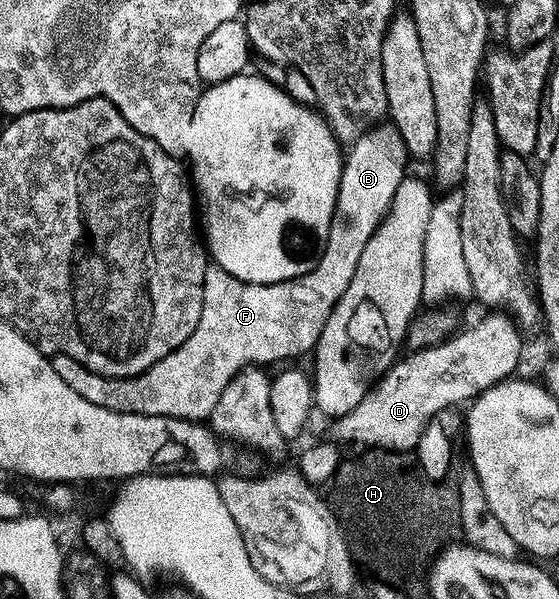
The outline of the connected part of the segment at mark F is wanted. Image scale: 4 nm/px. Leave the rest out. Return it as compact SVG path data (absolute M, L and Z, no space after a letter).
M319 262L307 275L294 280L283 280L279 284L245 284L237 277L230 276L223 268L208 266L203 283L203 313L197 330L193 330L191 337L181 347L158 360L153 366L149 366L149 370L125 378L99 376L72 356L66 356L60 351L56 351L55 356L50 357L50 362L53 370L61 374L62 380L76 394L81 394L85 402L93 402L93 406L105 406L114 412L132 412L142 416L172 416L182 420L203 422L210 417L219 395L239 369L252 362L265 366L270 359L283 360L286 356L299 356L302 352L312 351L312 341L310 344L306 340L309 330L307 307L318 297L319 276L326 272L326 263Z

